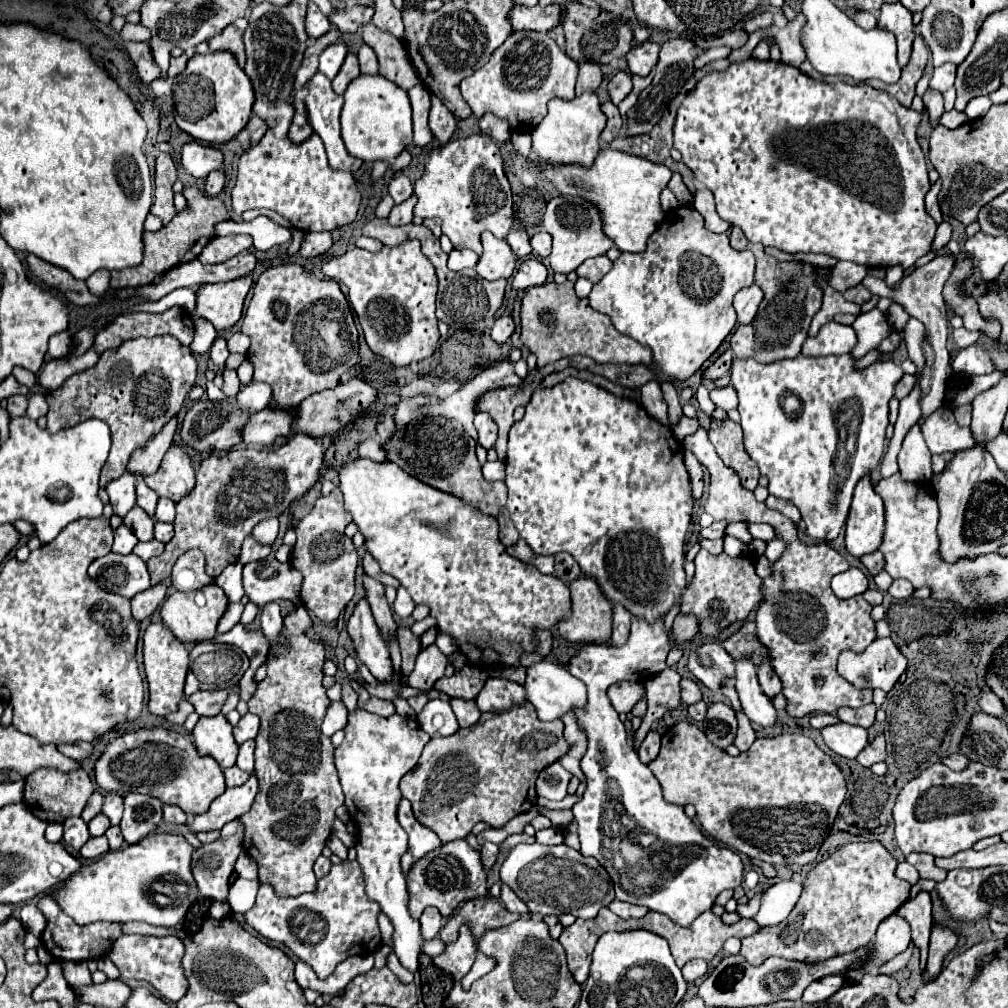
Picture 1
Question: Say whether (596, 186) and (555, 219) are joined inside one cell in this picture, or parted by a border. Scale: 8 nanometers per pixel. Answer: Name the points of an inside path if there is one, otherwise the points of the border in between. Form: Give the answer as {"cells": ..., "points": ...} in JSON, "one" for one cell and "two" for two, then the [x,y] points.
{"cells":"two","points":[[558,195],[584,196],[593,201],[597,208],[600,208],[605,234],[611,237],[614,245]]}

